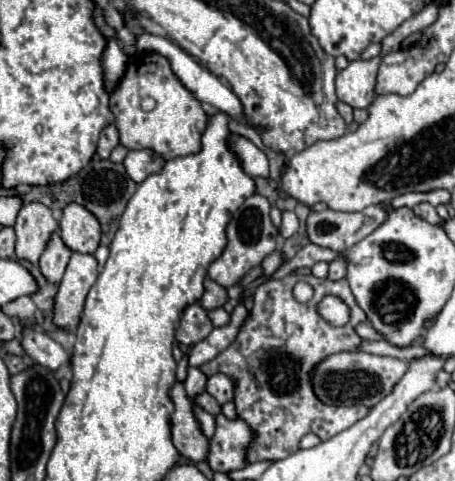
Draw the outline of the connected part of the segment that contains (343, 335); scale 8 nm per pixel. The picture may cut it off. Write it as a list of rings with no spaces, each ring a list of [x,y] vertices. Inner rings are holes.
[[[288,274],[282,280],[268,280],[254,290],[254,308],[236,336],[248,338],[250,342],[244,348],[230,348],[222,352],[222,370],[232,380],[236,380],[236,368],[242,368],[242,360],[248,362],[246,366],[254,374],[254,378],[250,378],[252,382],[236,382],[238,386],[234,392],[238,418],[244,418],[256,432],[248,452],[248,462],[280,460],[298,450],[304,434],[312,432],[320,440],[328,440],[368,414],[366,406],[324,406],[310,388],[310,372],[316,362],[334,352],[358,350],[360,336],[354,332],[354,326],[360,322],[366,322],[366,318],[364,312],[356,306],[346,278],[340,282],[328,282],[312,274]],[[300,280],[314,288],[314,296],[306,304],[296,302],[292,296],[292,288]],[[328,294],[338,296],[350,308],[350,320],[340,328],[328,324],[324,318],[318,318],[318,302]]]

